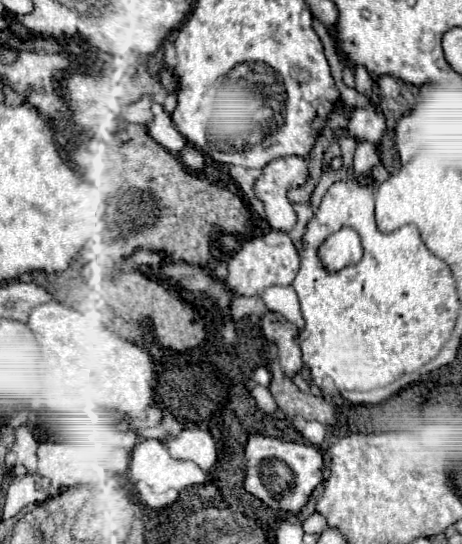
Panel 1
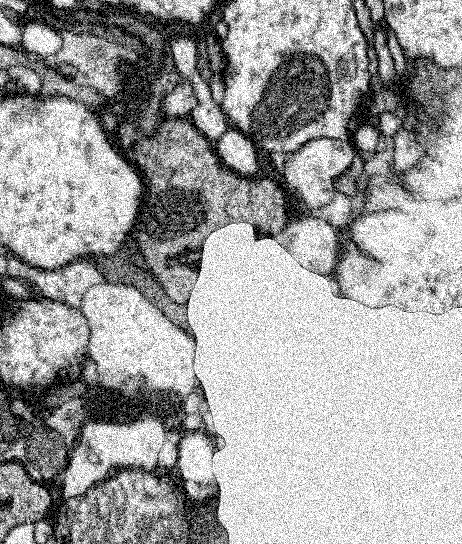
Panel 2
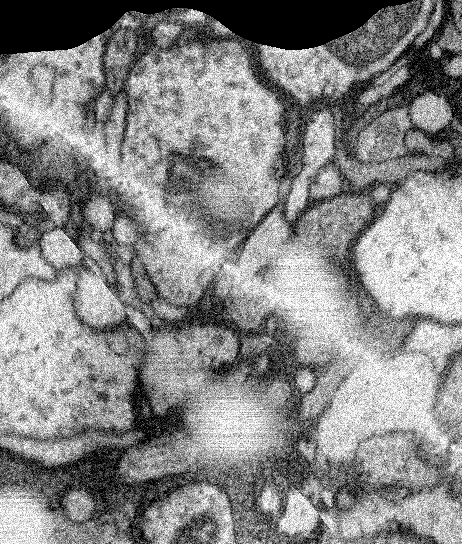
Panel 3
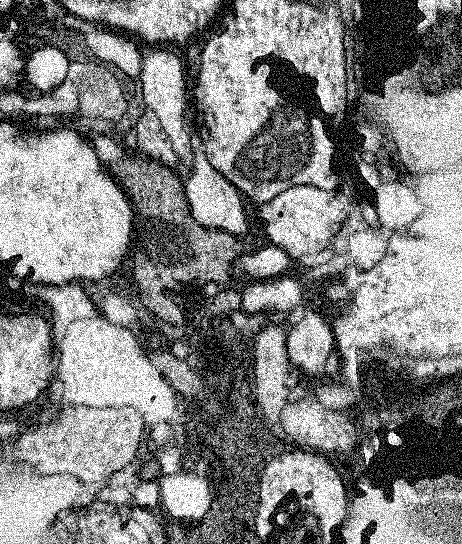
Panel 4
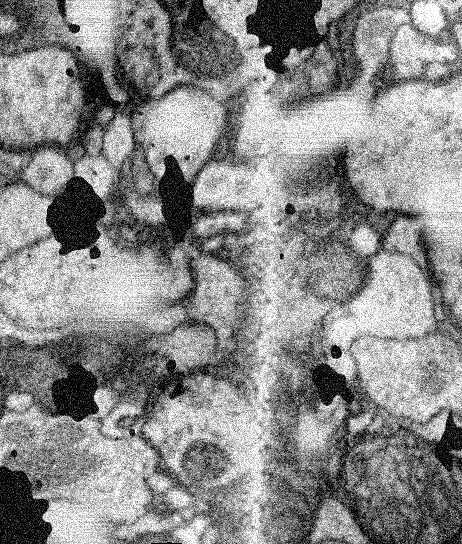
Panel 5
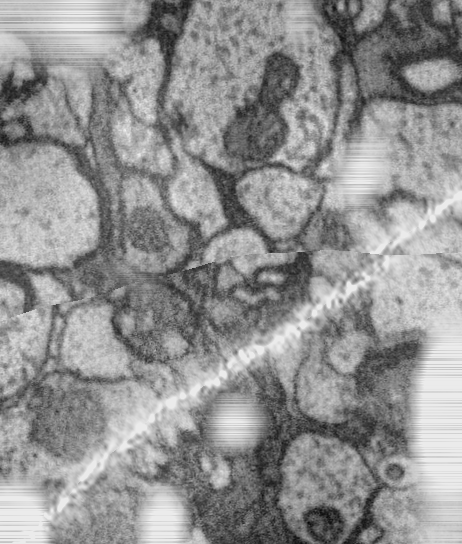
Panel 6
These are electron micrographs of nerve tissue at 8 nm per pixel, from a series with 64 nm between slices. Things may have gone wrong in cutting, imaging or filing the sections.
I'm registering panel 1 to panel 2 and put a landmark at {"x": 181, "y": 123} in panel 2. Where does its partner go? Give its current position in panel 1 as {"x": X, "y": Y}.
{"x": 132, "y": 130}

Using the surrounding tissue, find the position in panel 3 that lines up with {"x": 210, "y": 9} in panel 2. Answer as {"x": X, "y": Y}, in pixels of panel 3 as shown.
{"x": 292, "y": 102}

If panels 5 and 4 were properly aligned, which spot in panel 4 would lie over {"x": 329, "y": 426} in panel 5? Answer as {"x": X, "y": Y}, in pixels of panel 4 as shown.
{"x": 177, "y": 493}

